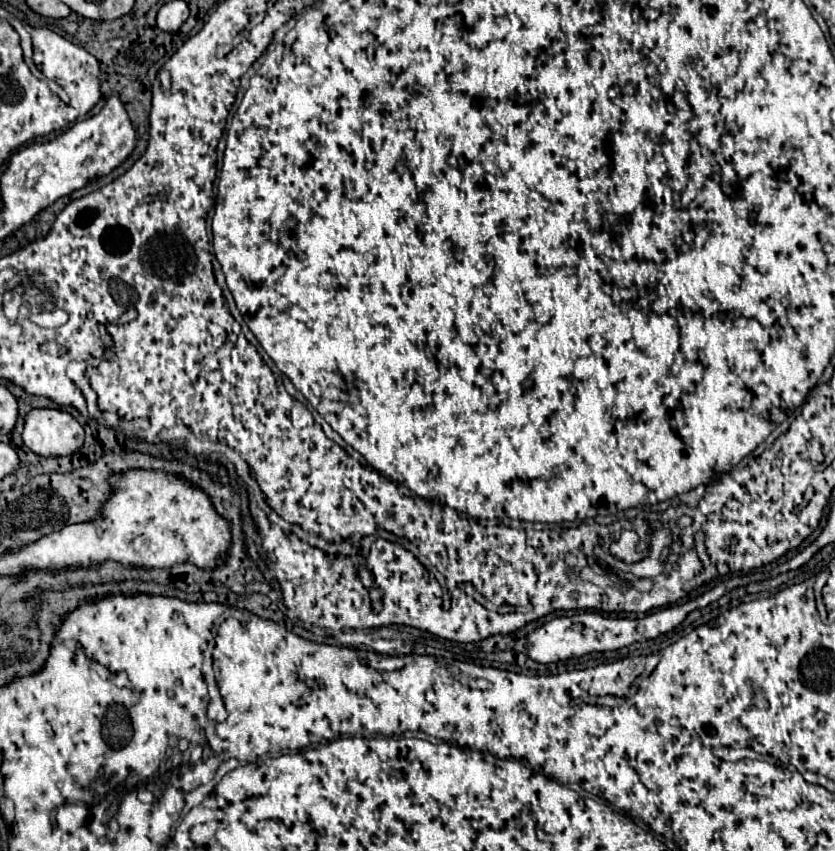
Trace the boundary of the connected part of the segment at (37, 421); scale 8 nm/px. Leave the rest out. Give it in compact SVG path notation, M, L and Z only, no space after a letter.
M31 409L25 417L23 443L37 455L71 455L83 445L83 427L65 409Z

